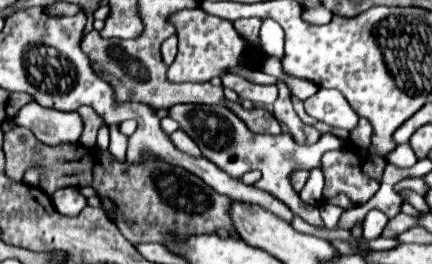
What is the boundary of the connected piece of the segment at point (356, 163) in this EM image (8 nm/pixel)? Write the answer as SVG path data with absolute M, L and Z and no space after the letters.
M354 146L326 152L322 158L322 164L324 164L324 176L326 176L324 198L346 194L350 202L354 202L356 206L362 206L380 188L380 184L374 178L364 174L362 170L364 160L360 158L358 150L354 150Z

